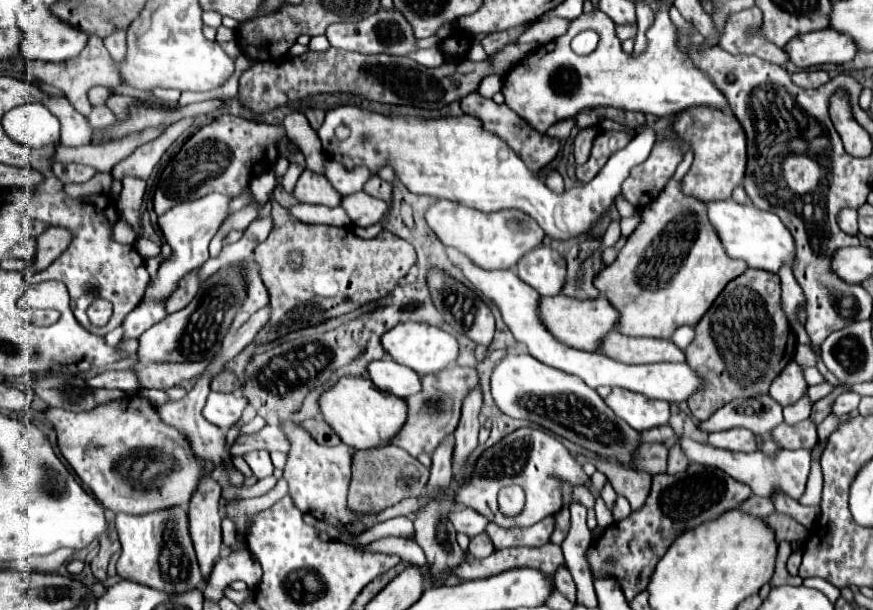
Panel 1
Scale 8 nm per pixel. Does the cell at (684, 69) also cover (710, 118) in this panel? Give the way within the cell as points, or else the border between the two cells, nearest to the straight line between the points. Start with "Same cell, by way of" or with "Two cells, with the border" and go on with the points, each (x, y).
Two cells, with the border (673, 117), (677, 113), (680, 113), (685, 109), (689, 109), (689, 107), (694, 107), (697, 105), (706, 105), (724, 110), (727, 109)

